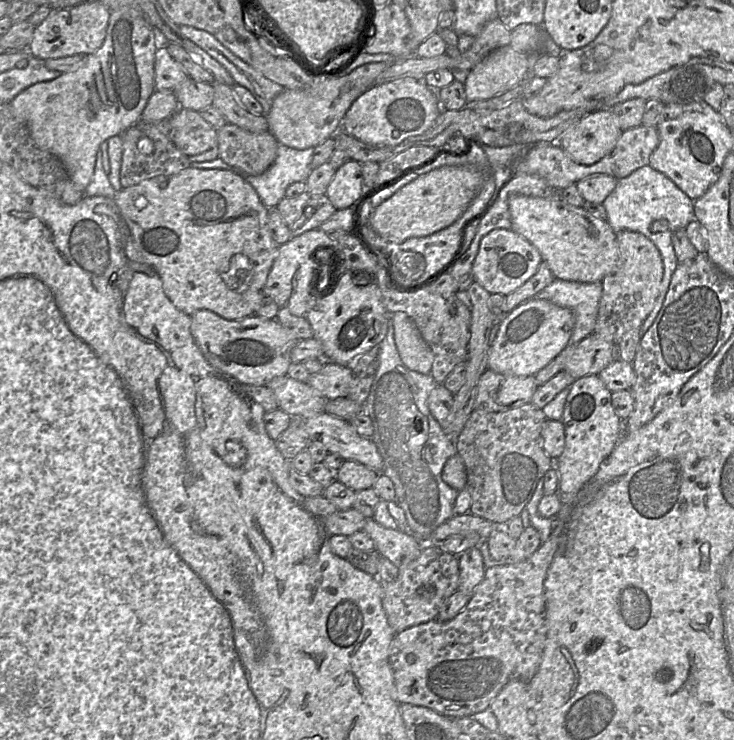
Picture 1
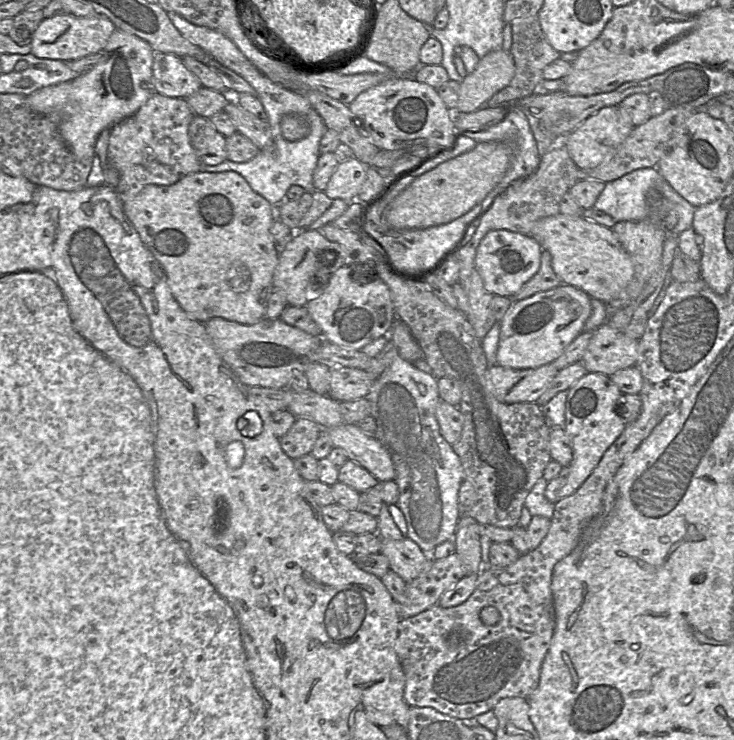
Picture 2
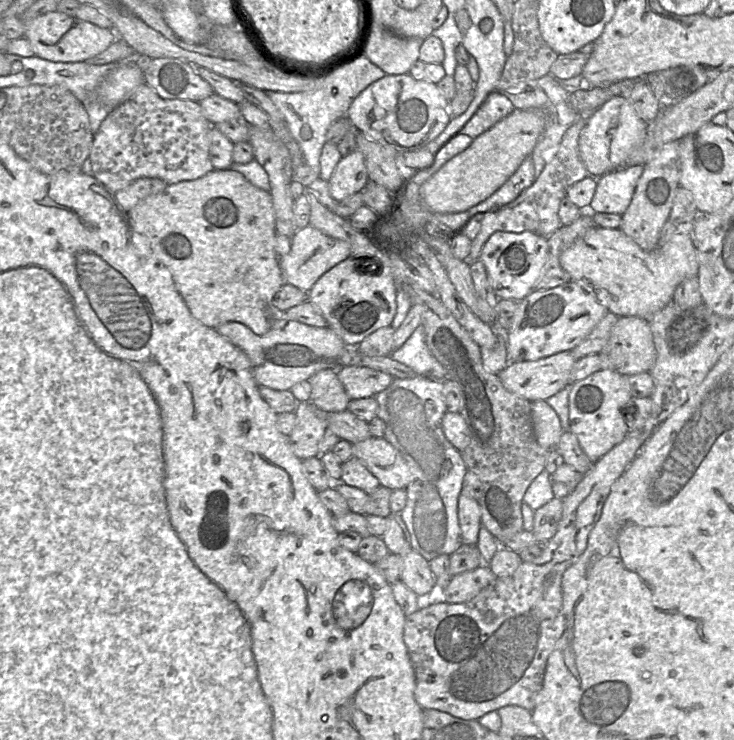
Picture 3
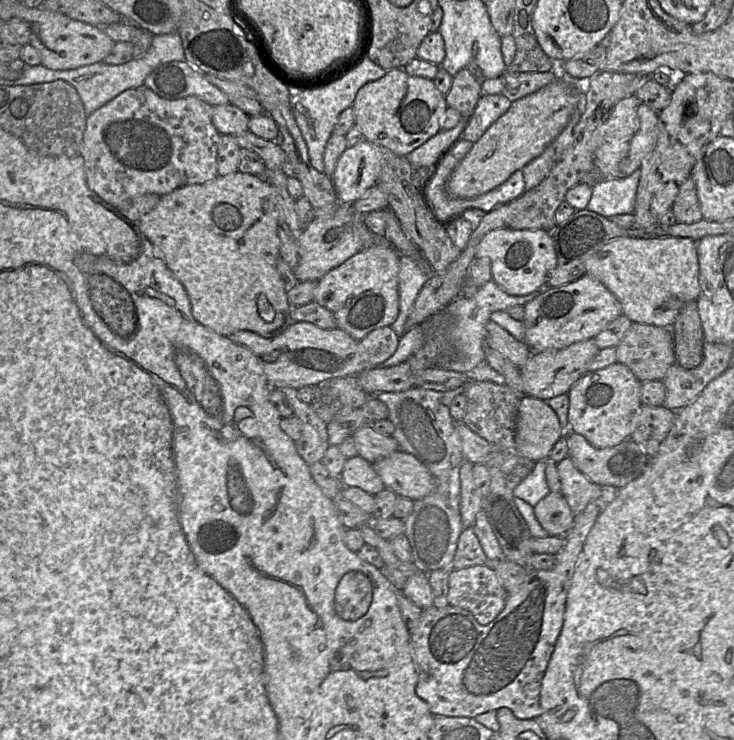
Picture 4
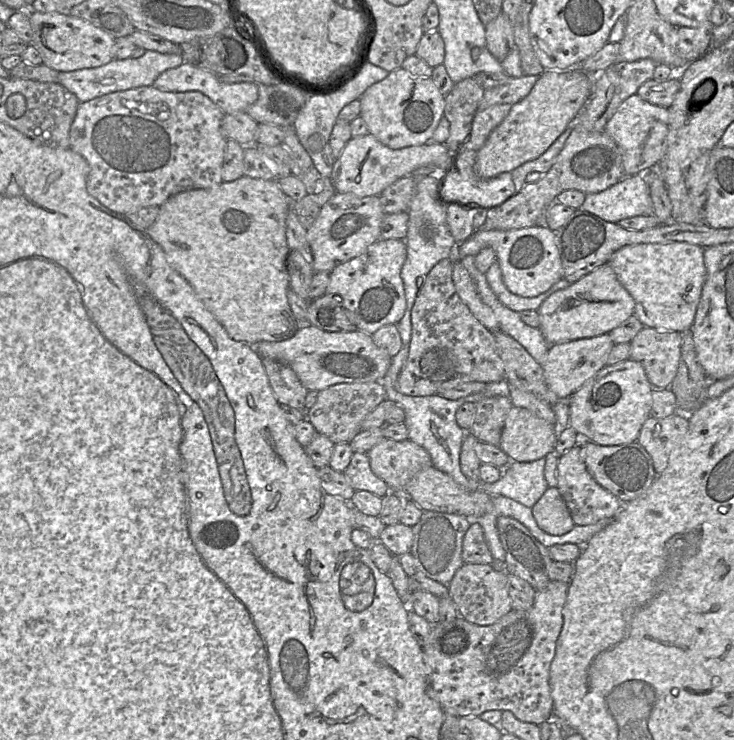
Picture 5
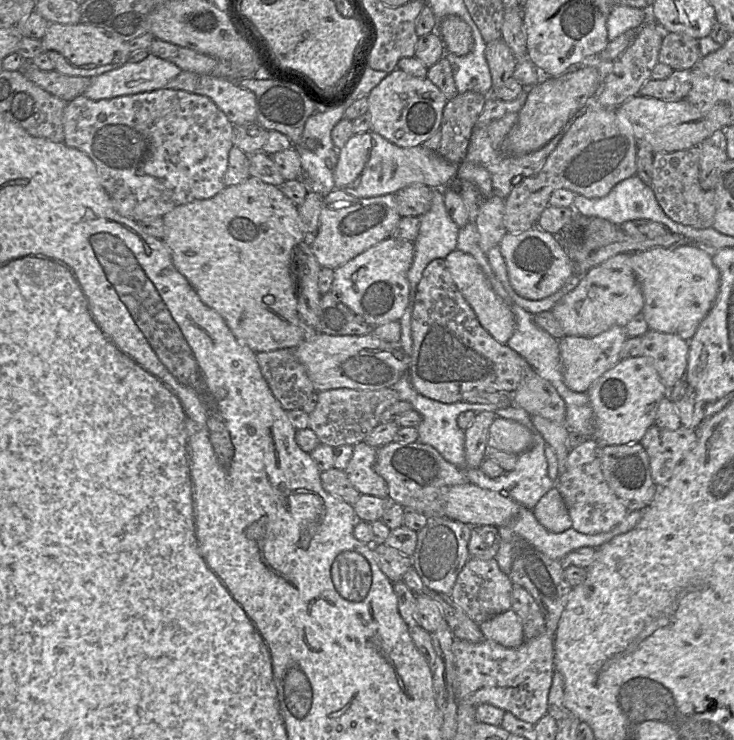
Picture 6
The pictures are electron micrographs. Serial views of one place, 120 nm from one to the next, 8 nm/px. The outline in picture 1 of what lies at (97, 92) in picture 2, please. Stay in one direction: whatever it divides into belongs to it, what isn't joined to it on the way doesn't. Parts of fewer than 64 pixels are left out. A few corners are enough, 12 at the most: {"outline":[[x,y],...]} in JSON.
{"outline":[[110,12],[76,71],[10,102],[82,191],[109,138],[141,120],[164,43]]}

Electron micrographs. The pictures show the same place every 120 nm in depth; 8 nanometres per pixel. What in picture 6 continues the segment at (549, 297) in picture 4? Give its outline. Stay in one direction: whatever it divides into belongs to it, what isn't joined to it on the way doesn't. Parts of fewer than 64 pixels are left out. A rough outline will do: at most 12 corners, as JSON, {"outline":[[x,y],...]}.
{"outline":[[631,254],[581,275],[551,309],[565,336],[625,327],[644,307]]}

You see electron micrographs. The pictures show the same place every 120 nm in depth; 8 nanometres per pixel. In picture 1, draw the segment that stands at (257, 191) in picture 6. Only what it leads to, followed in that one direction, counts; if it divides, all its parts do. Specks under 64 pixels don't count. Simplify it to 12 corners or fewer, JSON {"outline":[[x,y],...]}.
{"outline":[[189,167],[114,200],[189,316],[257,312],[279,245],[244,178]]}

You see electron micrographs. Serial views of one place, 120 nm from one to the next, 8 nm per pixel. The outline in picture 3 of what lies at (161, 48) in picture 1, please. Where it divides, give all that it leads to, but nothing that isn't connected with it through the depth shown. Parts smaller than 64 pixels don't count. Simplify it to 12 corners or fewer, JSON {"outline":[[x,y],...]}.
{"outline":[[137,56],[144,83],[163,99],[200,102],[214,94],[195,66]]}

